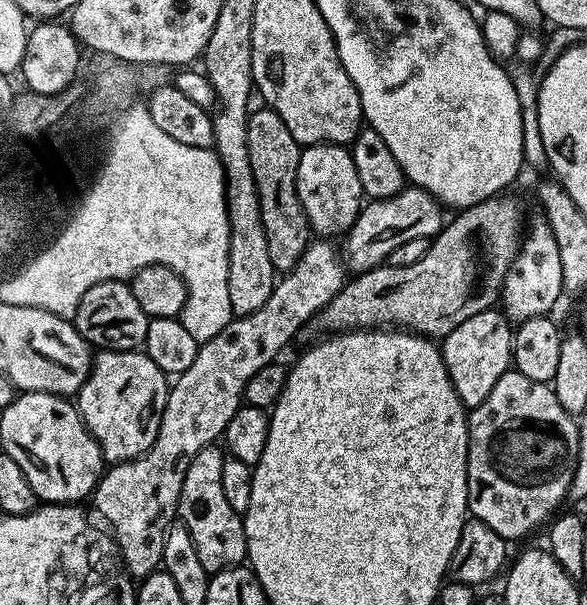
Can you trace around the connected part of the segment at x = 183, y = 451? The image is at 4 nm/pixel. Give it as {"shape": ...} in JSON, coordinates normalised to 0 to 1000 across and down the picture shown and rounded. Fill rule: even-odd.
{"shape":[[[543,393],[525,403],[506,440],[470,461],[465,486],[458,486],[458,499],[451,499],[445,512],[422,522],[400,522],[383,539],[383,545],[370,552],[370,559],[356,559],[356,565],[339,570],[339,583],[336,592],[329,592],[329,605],[303,617],[290,636],[281,678],[274,684],[274,704],[267,711],[267,724],[261,724],[261,737],[254,737],[245,754],[216,760],[211,767],[187,769],[169,788],[158,815],[162,840],[175,846],[177,856],[189,864],[187,878],[193,881],[206,931],[225,954],[252,952],[276,934],[281,883],[302,860],[315,777],[322,777],[322,764],[329,764],[329,757],[336,757],[336,750],[342,750],[349,737],[366,734],[378,722],[383,704],[390,704],[390,691],[397,691],[397,684],[404,684],[404,678],[416,666],[414,646],[424,625],[431,625],[431,618],[438,618],[445,605],[470,600],[477,593],[475,580],[503,554],[508,557],[516,540],[583,481],[595,450],[579,412],[564,403],[569,402],[557,393]]]}

